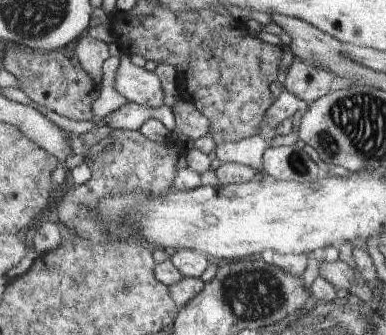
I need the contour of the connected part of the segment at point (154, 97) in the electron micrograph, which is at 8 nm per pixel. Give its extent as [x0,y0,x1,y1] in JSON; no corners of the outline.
[115,54,164,107]

